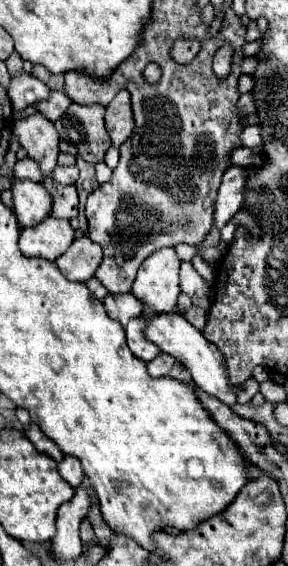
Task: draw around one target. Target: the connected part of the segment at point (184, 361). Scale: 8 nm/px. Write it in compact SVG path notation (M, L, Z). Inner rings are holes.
M178 312L172 314L150 314L148 318L144 318L148 328L146 328L146 338L152 340L164 354L174 356L182 366L188 368L188 372L192 374L192 382L206 394L218 398L220 402L224 402L226 406L234 406L236 404L236 390L232 390L230 382L228 382L228 370L226 370L226 360L222 356L222 352L208 342L200 330L196 330L184 316L180 316Z

